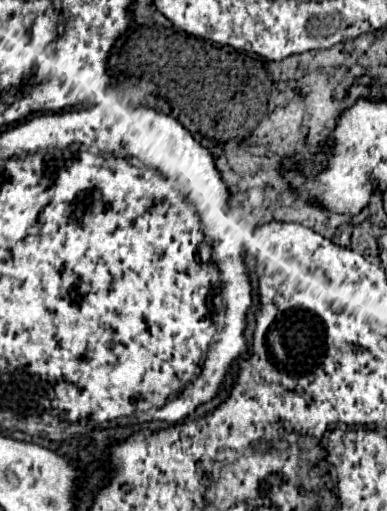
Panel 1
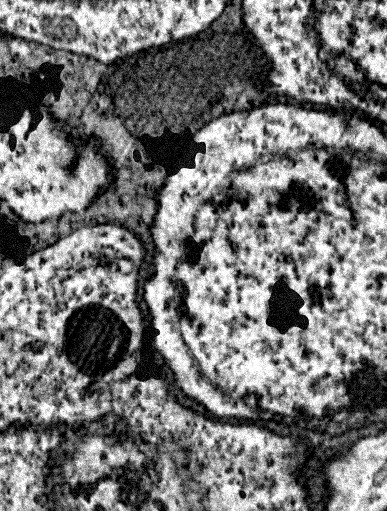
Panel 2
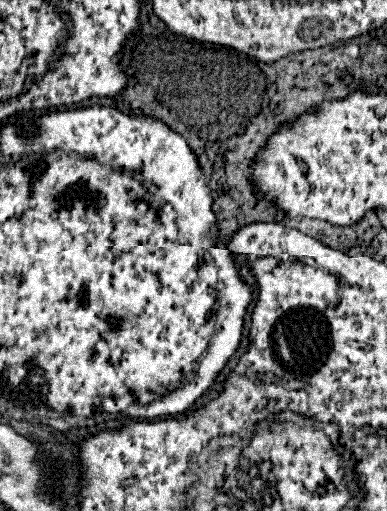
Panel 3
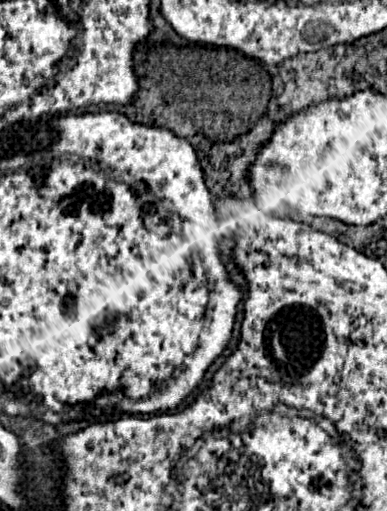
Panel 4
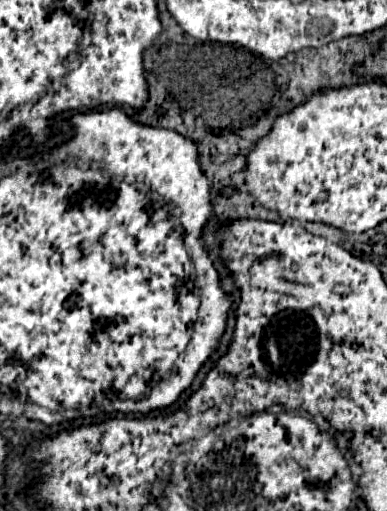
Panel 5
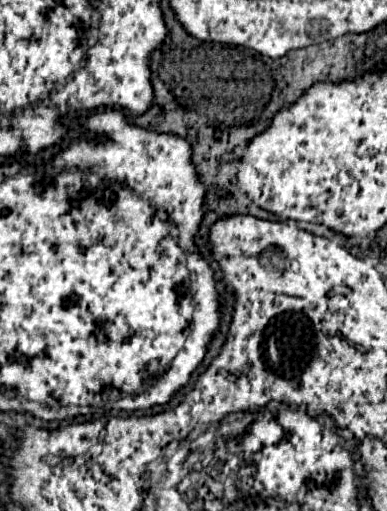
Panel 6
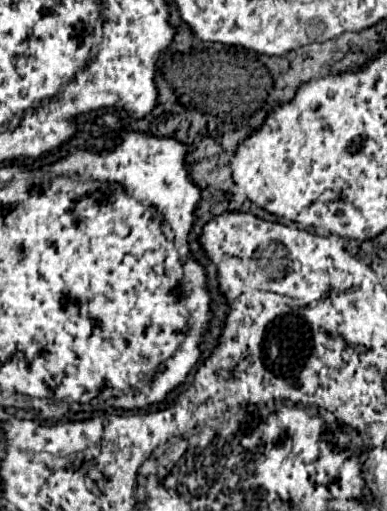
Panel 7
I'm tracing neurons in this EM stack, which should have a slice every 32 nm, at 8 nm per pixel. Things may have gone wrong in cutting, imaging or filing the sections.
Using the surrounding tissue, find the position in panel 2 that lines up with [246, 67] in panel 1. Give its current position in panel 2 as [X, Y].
[135, 70]

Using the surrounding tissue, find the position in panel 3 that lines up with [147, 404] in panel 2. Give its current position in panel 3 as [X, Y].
[250, 404]

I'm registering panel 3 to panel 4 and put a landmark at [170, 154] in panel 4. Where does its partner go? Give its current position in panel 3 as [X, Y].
[164, 151]

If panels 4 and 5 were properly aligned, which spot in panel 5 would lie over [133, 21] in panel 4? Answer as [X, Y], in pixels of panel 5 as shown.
[138, 18]

